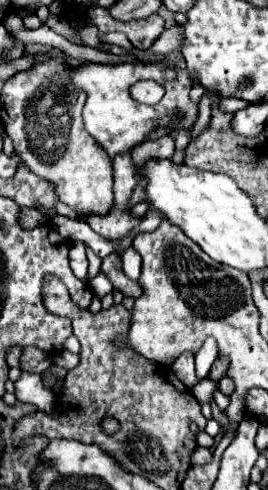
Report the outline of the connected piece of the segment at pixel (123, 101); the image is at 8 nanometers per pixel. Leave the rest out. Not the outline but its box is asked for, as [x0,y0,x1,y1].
[69,62,197,154]

